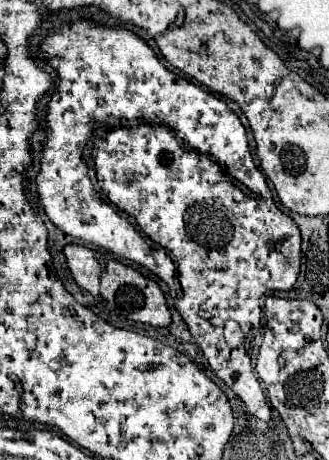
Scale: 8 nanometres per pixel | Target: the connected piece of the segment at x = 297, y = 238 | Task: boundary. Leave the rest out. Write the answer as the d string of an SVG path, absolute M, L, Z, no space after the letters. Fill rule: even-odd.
M85 20L75 22L73 26L63 26L41 44L41 56L59 72L59 84L49 102L47 142L43 148L41 170L37 174L37 192L49 220L73 238L81 238L139 266L145 266L155 276L163 278L167 286L175 284L176 274L169 254L173 254L177 266L207 266L207 280L203 280L203 276L199 280L183 280L183 298L179 300L177 312L189 326L193 340L199 344L213 372L245 402L253 416L269 422L271 408L267 406L261 384L253 374L251 358L243 346L229 348L225 344L223 324L231 318L239 322L244 333L261 328L262 308L259 300L265 292L291 290L297 282L301 266L301 232L297 224L275 205L263 172L259 172L253 162L246 130L239 116L223 100L215 98L201 86L169 72L139 36L123 28L97 28ZM109 116L143 120L139 126L119 126L94 140L93 167L97 184L115 204L113 206L105 204L103 196L95 190L89 178L89 168L81 156L95 128ZM124 212L135 218L135 226L121 216Z

